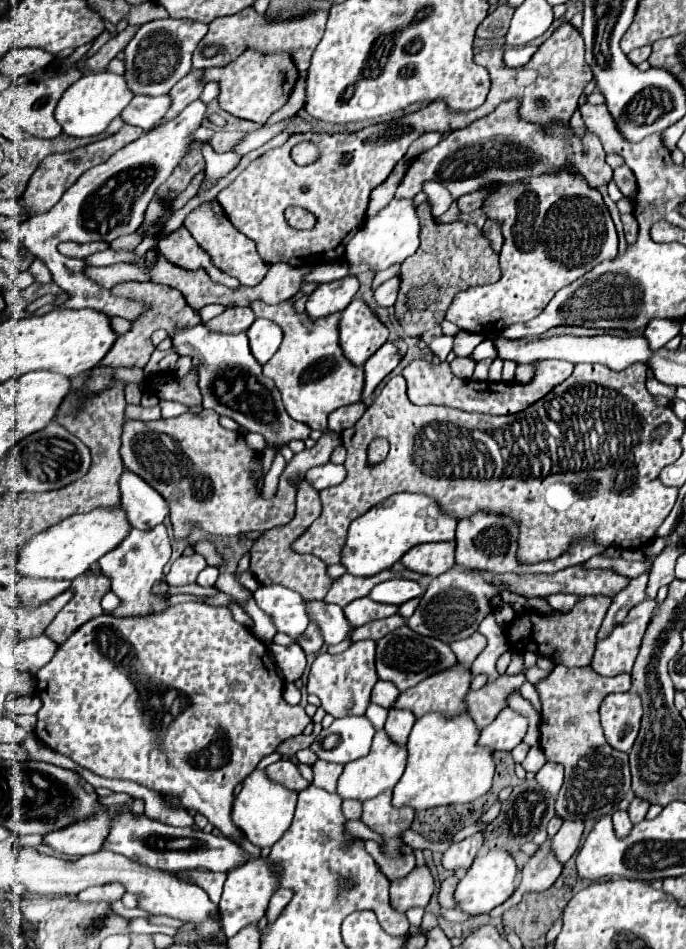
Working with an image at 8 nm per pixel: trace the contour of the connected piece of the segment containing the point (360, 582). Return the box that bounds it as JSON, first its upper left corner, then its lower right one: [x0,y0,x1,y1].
[324,569,422,605]

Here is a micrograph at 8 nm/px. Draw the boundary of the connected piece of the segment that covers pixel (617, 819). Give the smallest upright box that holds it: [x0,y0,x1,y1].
[612,809,632,837]

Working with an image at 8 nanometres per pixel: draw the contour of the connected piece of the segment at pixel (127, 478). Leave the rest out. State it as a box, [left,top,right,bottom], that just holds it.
[120,469,168,529]

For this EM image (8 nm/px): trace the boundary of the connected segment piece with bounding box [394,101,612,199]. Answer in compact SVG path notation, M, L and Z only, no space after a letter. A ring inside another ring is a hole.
M508 101L496 107L488 117L474 121L470 127L448 133L436 147L412 159L394 197L412 199L420 193L424 181L434 179L450 191L452 199L458 199L464 193L480 191L492 183L520 181L548 171L558 173L568 163L582 173L592 187L600 187L612 179L612 167L606 163L606 153L594 133L586 133L584 139L578 139L570 127L560 135L544 133L544 129L536 129L536 125L520 121L520 117L516 117L516 101Z

